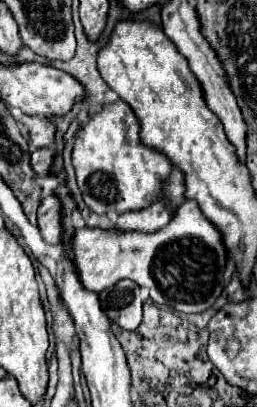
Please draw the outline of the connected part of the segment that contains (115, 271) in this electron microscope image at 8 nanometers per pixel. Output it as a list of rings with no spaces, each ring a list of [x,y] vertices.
[[[186,199],[174,219],[154,233],[98,227],[78,229],[72,237],[72,257],[86,289],[100,293],[120,279],[130,279],[146,287],[158,307],[172,307],[178,313],[202,313],[210,309],[226,287],[228,251],[222,235],[192,199]]]

